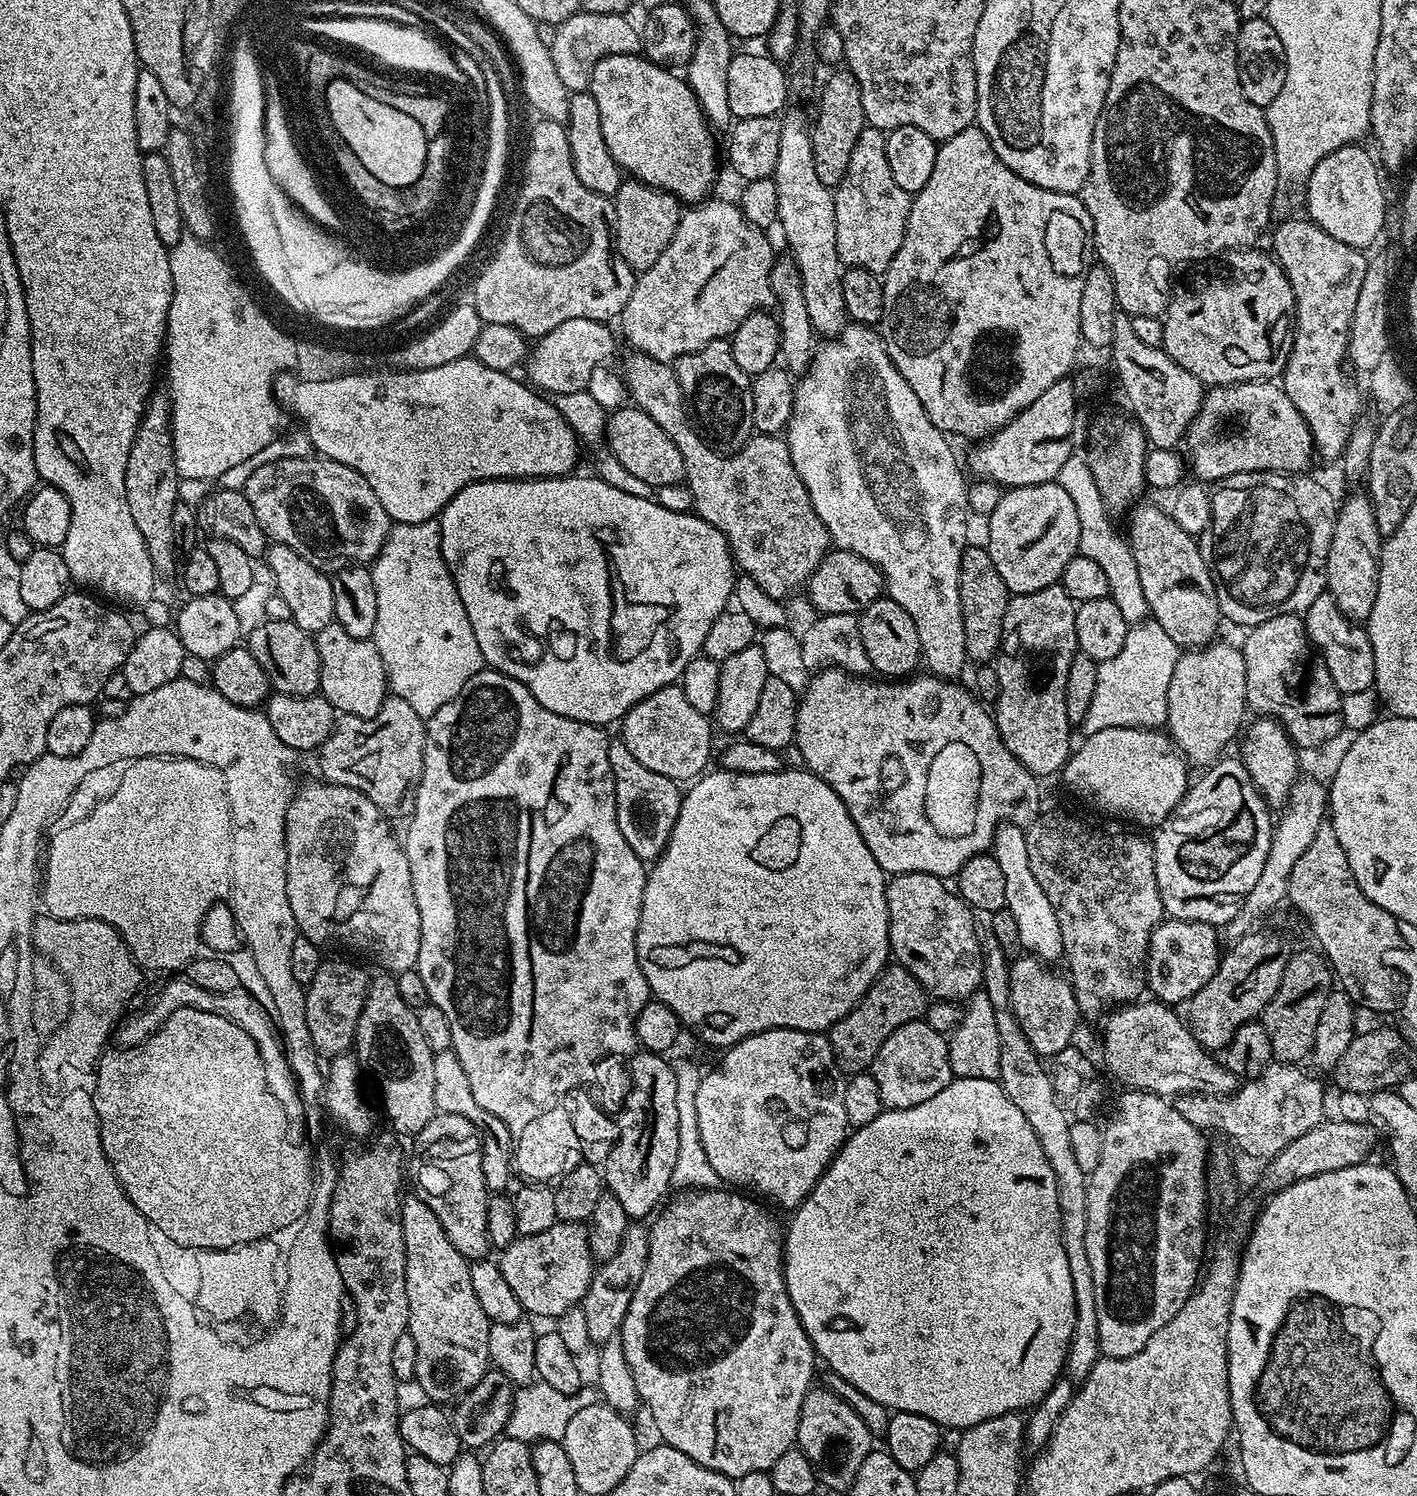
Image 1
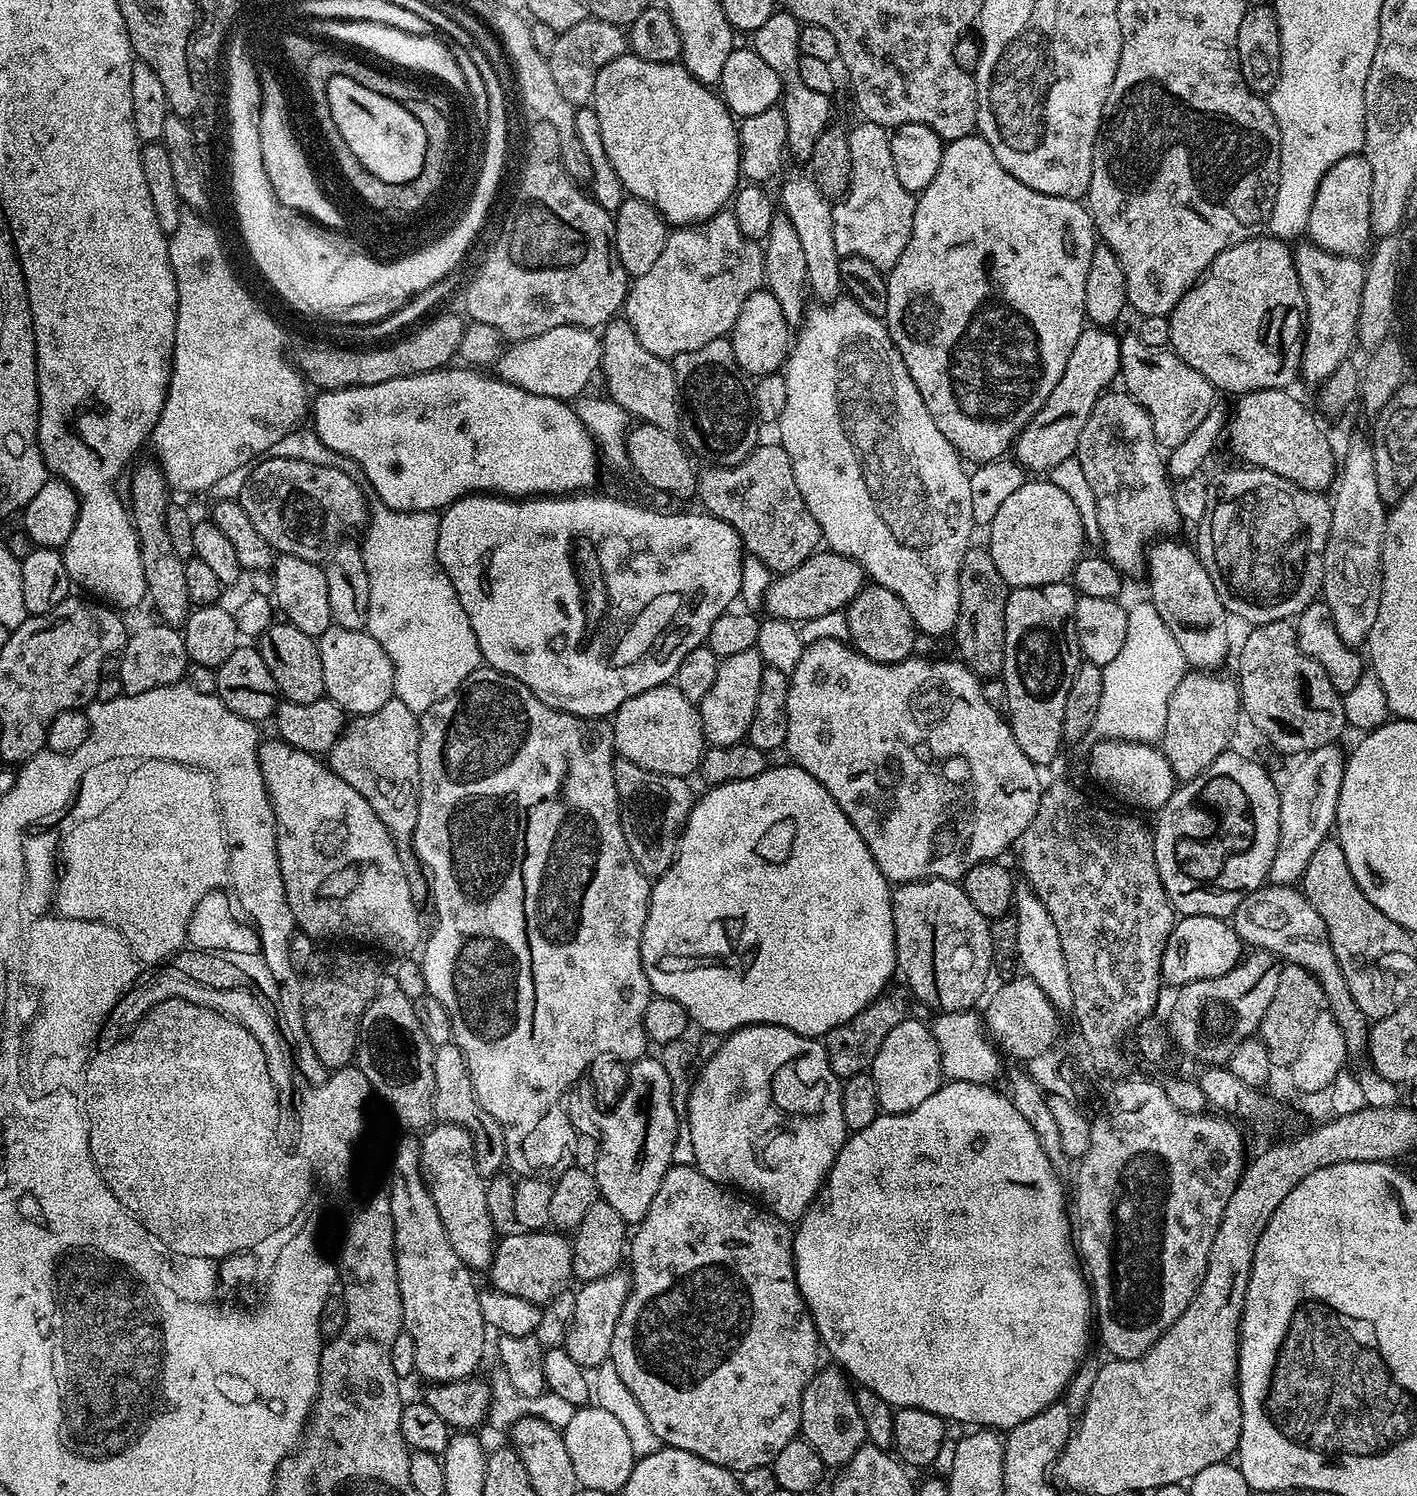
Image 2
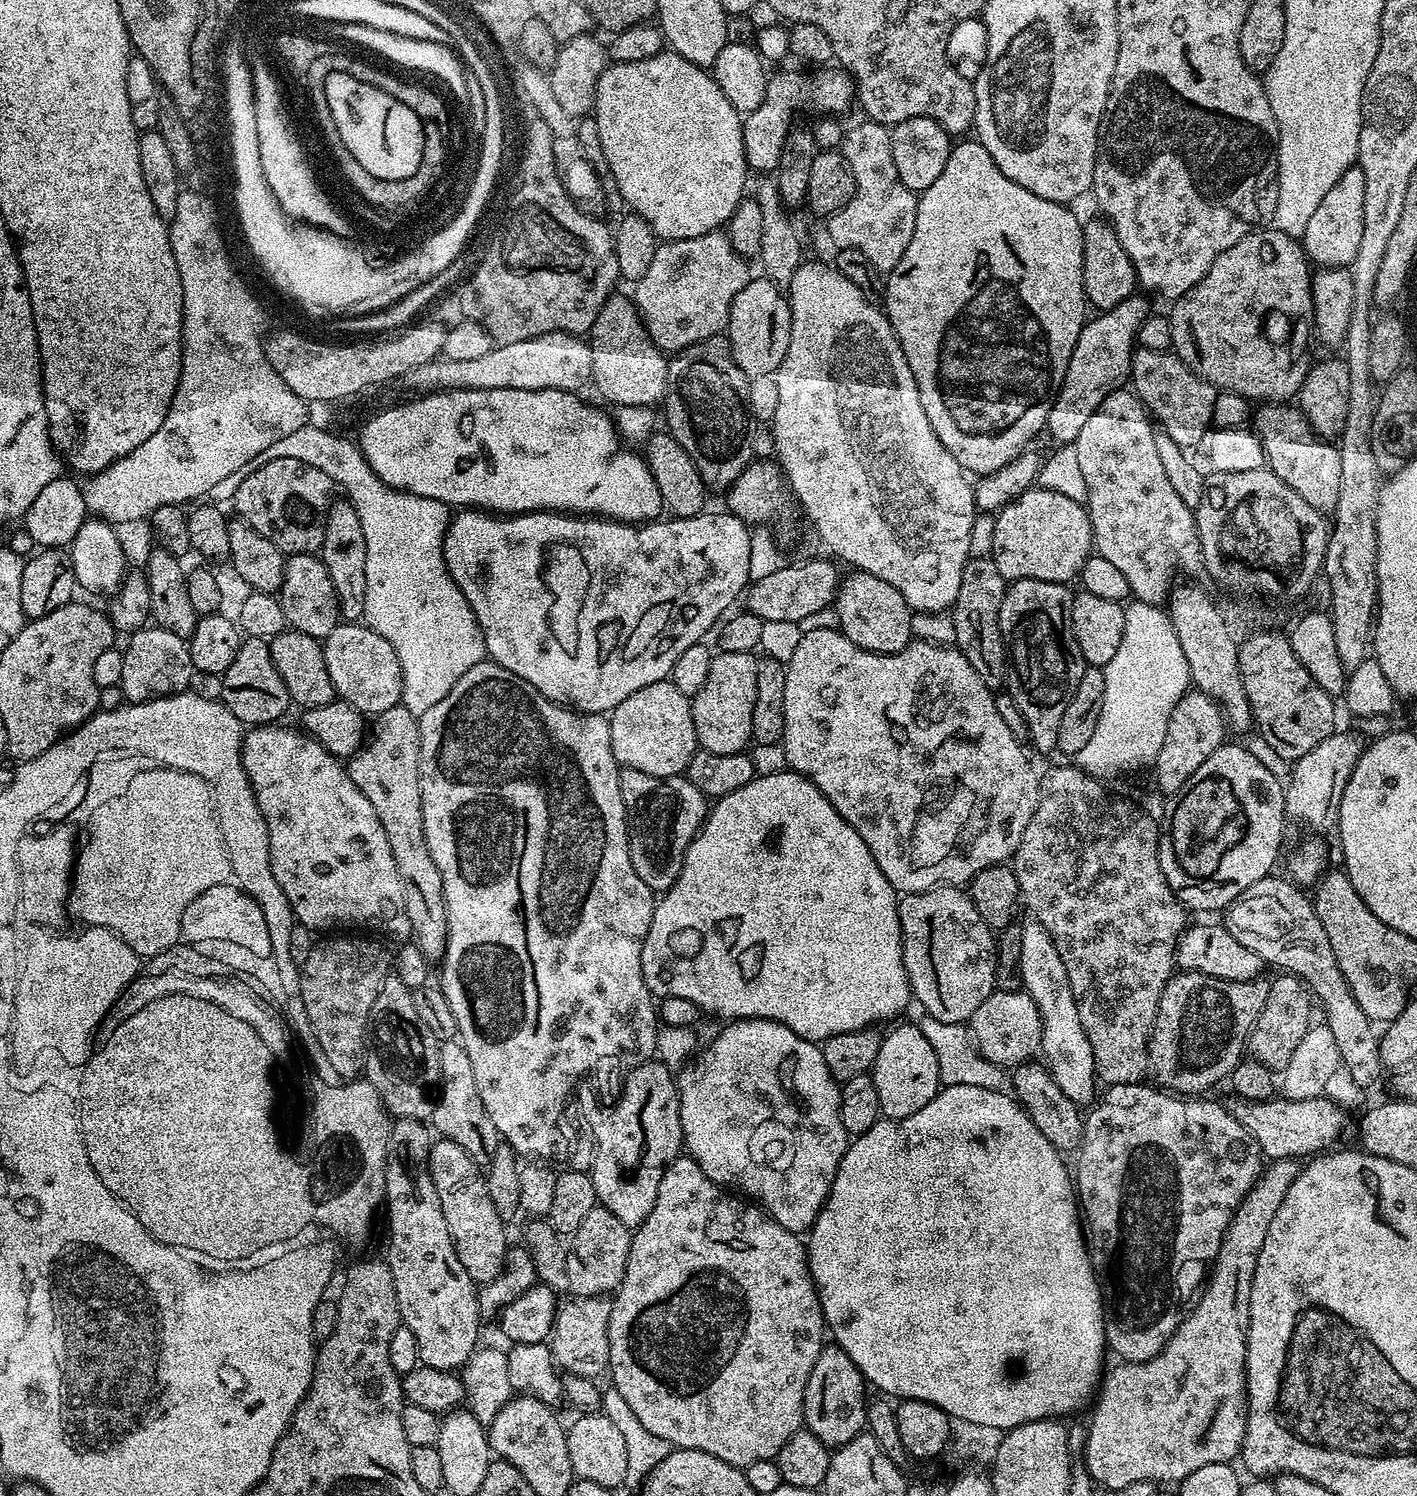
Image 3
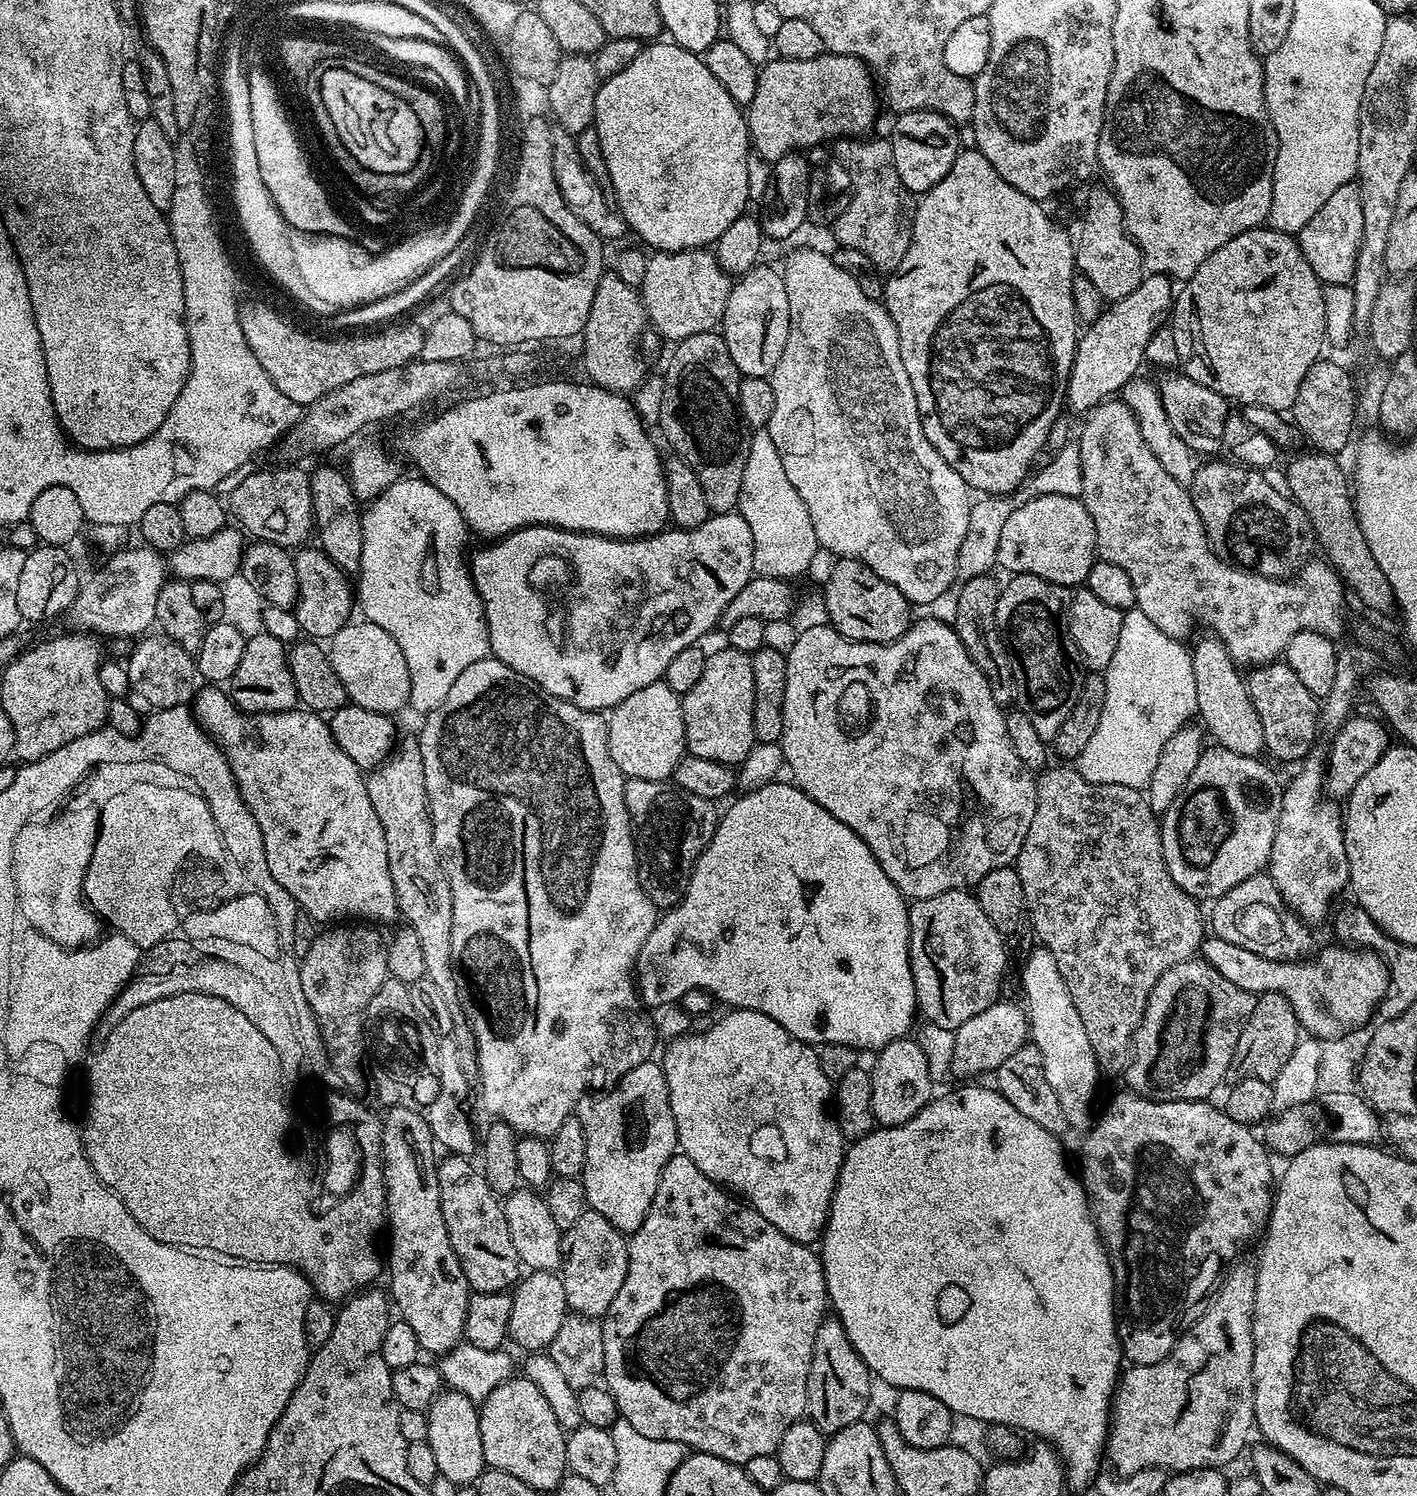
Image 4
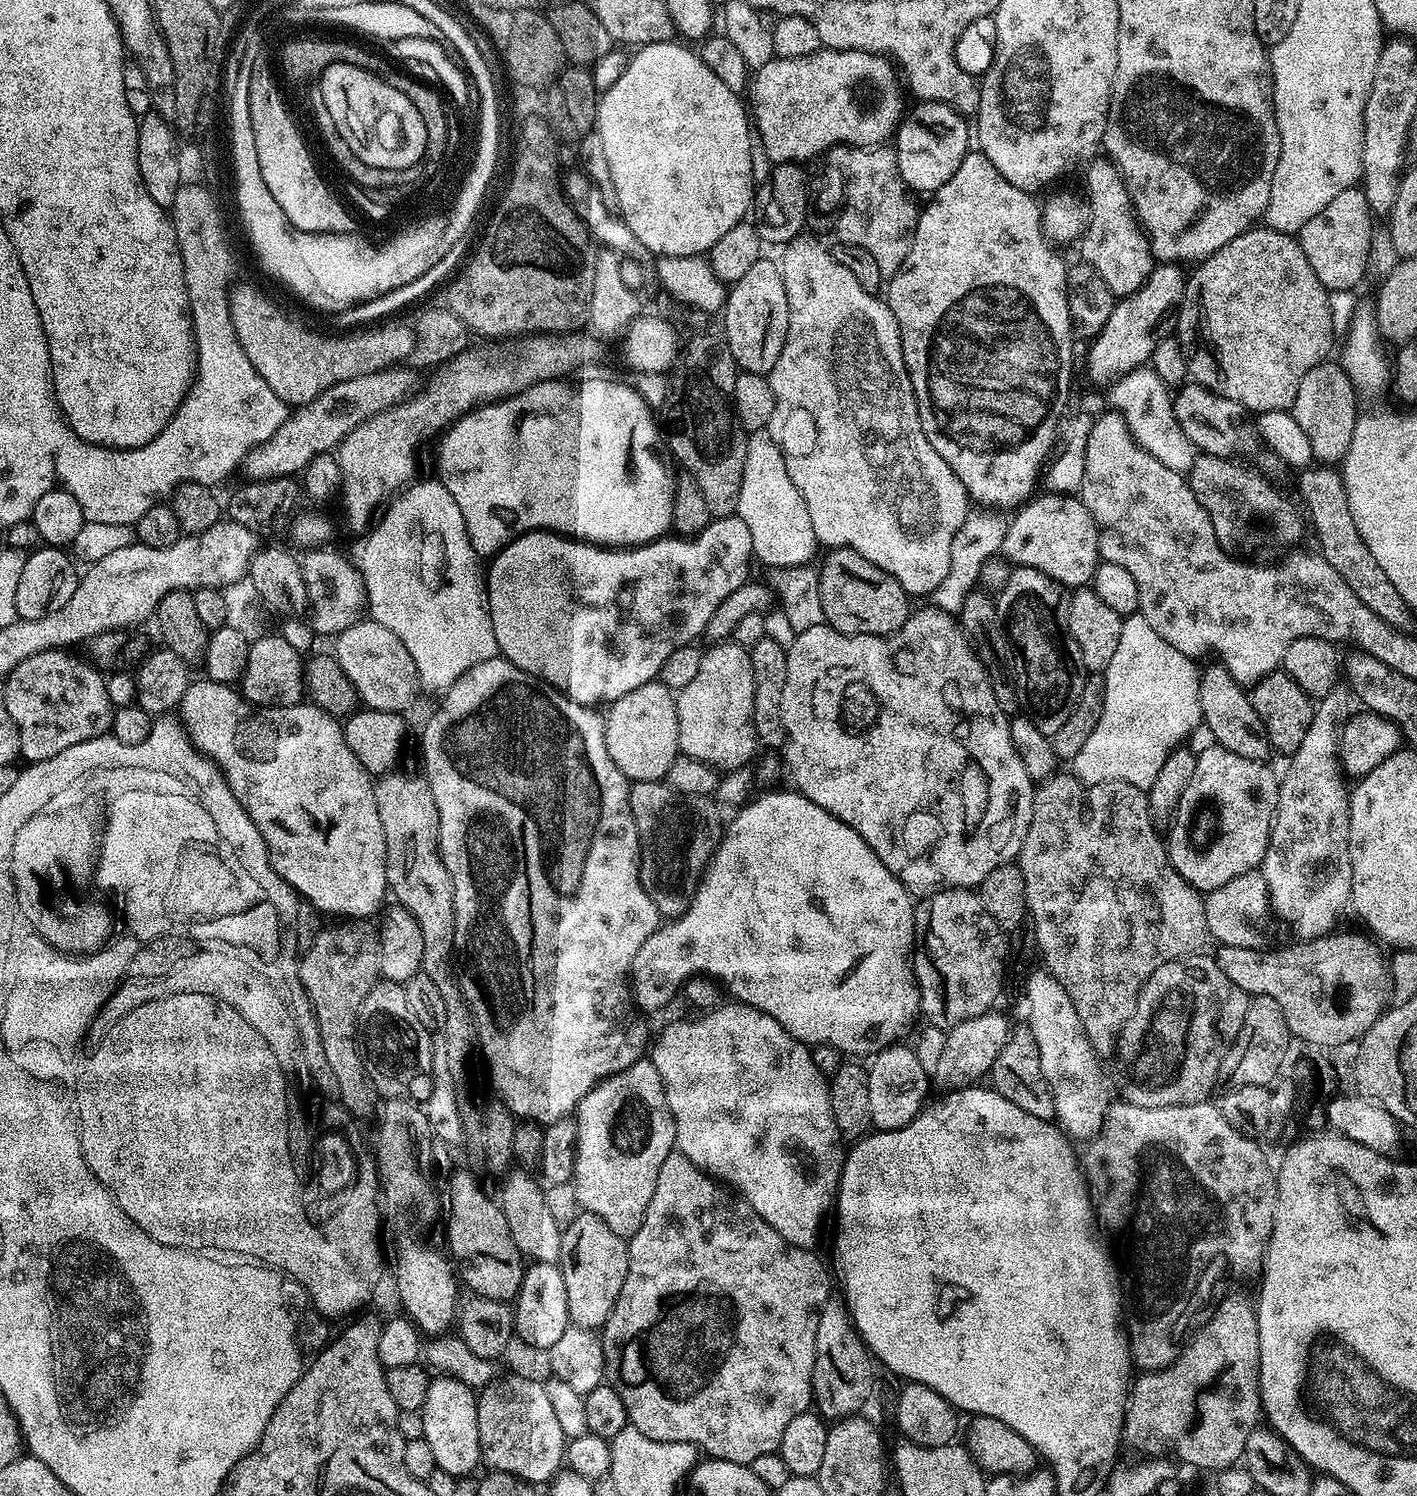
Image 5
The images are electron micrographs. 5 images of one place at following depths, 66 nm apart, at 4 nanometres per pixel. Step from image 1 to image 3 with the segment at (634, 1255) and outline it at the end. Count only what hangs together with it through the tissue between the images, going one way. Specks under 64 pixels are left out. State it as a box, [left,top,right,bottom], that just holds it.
[550,1295,612,1378]

